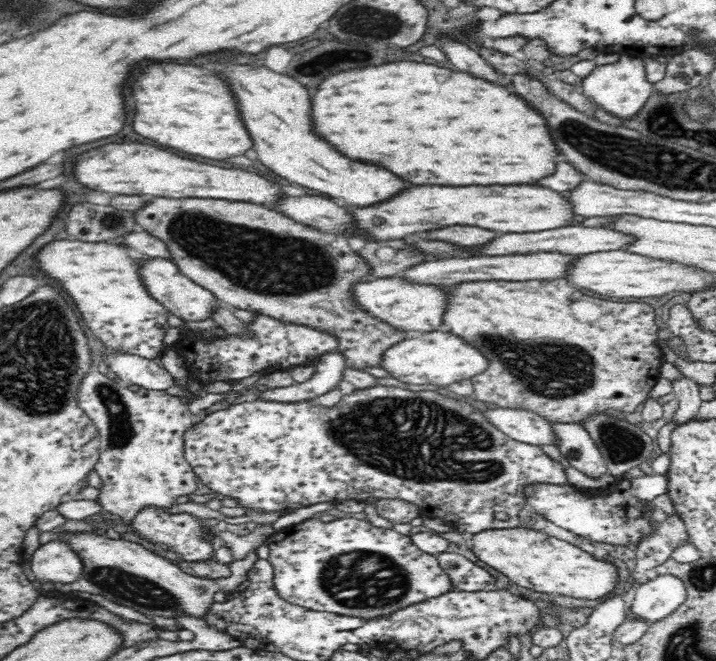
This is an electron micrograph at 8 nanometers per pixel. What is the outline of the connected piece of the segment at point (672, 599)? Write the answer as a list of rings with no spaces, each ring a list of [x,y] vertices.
[[[672,575],[650,576],[636,588],[636,594],[626,617],[640,619],[650,626],[672,614],[686,600],[686,589],[680,579]]]

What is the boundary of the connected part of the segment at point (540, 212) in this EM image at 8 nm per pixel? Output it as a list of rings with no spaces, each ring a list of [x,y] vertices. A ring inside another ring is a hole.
[[[412,186],[408,190],[398,192],[389,200],[378,204],[368,204],[366,207],[348,207],[350,213],[350,228],[342,232],[344,237],[361,237],[367,241],[408,240],[412,236],[422,235],[426,231],[438,230],[444,227],[477,226],[496,231],[498,234],[514,232],[540,232],[560,228],[572,224],[574,213],[570,203],[563,200],[562,193],[542,186],[486,186],[486,188],[438,188],[438,186]]]

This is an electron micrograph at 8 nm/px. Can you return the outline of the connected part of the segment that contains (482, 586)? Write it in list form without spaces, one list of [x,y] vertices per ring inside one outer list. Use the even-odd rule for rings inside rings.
[[[443,552],[437,554],[436,559],[446,572],[446,576],[450,577],[454,591],[488,591],[496,584],[496,579],[486,569],[458,553]]]

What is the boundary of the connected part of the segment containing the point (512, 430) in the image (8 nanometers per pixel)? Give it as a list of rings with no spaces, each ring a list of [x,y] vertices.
[[[500,407],[481,412],[490,425],[510,438],[526,444],[554,444],[551,424],[538,414],[526,409]]]

